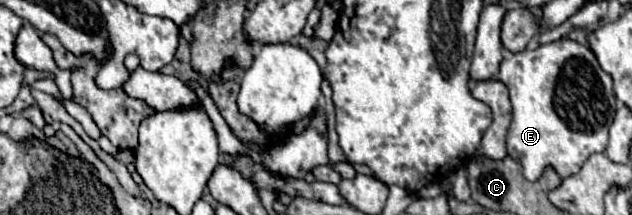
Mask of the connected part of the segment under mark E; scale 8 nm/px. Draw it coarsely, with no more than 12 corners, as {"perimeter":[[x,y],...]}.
{"perimeter":[[572,39],[506,55],[528,181],[604,153],[610,75]]}

